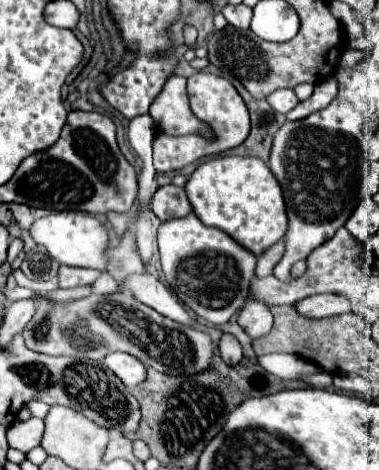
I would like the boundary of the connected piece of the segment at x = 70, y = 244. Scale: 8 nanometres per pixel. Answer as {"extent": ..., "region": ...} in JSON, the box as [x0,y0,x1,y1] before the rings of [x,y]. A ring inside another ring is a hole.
{"extent":[31,211,109,271],"region":[[[53,211],[47,217],[41,217],[33,223],[31,235],[35,243],[43,245],[53,259],[61,265],[73,267],[89,267],[97,271],[107,271],[107,247],[109,247],[109,233],[105,225],[85,211]]]}

